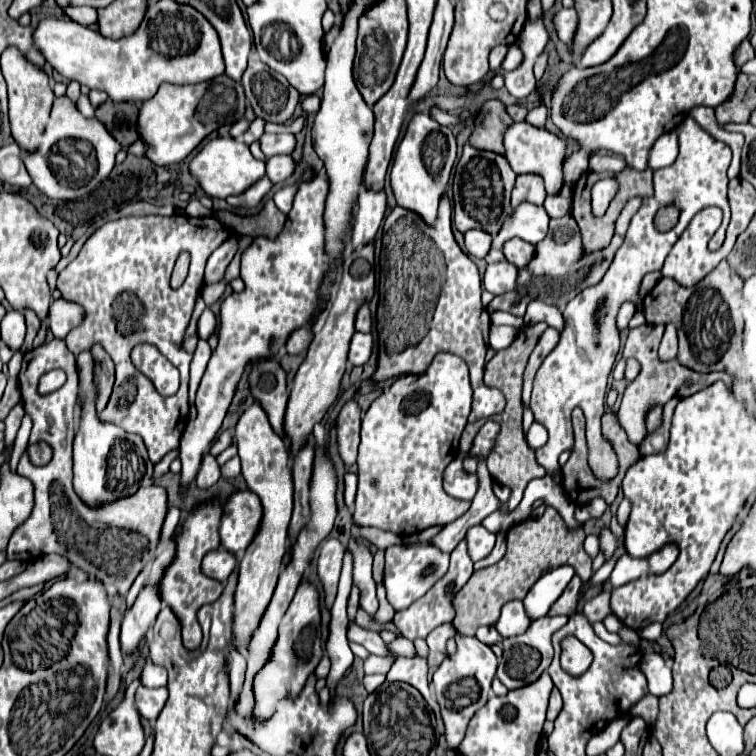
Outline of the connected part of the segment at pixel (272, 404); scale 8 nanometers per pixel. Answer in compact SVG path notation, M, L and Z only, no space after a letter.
M275 360L257 362L253 366L253 370L251 370L249 384L251 384L251 392L253 392L255 400L261 402L261 406L269 414L269 422L271 422L273 430L283 440L287 440L287 434L285 434L285 410L287 410L291 390L287 386L285 370Z

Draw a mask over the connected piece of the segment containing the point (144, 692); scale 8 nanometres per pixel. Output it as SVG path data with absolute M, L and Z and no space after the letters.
M139 686L137 694L135 694L135 704L137 710L143 718L147 718L149 722L157 720L159 712L163 710L165 702L167 702L169 690L167 688L147 688L147 686Z

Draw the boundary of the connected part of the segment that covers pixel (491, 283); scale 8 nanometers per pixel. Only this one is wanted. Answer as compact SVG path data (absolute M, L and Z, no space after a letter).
M499 262L499 264L489 264L485 270L485 278L483 278L483 286L485 290L489 290L491 294L505 294L505 292L513 292L517 288L517 278L519 278L519 270L509 264L509 262Z

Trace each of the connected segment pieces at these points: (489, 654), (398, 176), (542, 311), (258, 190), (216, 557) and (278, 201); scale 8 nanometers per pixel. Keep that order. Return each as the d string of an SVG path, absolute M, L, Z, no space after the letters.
M457 634L455 640L457 640L457 652L453 656L447 656L433 674L435 694L445 722L445 738L449 748L453 750L457 750L461 740L465 738L465 730L473 714L487 704L491 692L491 680L497 670L497 658L487 644L479 642L473 636L461 636L461 634Z
M415 114L409 122L407 134L401 140L391 168L391 188L397 204L419 214L427 226L437 220L437 210L449 186L453 162L457 160L457 142L451 128L441 126L429 114Z
M531 300L527 306L527 314L525 314L525 324L537 324L537 322L547 322L549 326L557 328L561 332L563 328L563 316L555 306L549 306L541 300Z
M269 178L259 180L259 184L247 188L247 192L243 192L243 196L229 196L227 204L235 206L235 208L255 208L261 204L261 200L267 196L267 192L273 188L273 182Z
M217 548L215 552L209 552L203 558L203 572L211 578L219 578L221 582L225 582L233 570L237 568L237 556L233 552L227 552L225 548Z
M297 184L295 186L287 186L287 188L281 188L277 194L275 194L275 206L283 212L283 214L289 214L291 210L291 202L293 202L293 196L297 192Z

